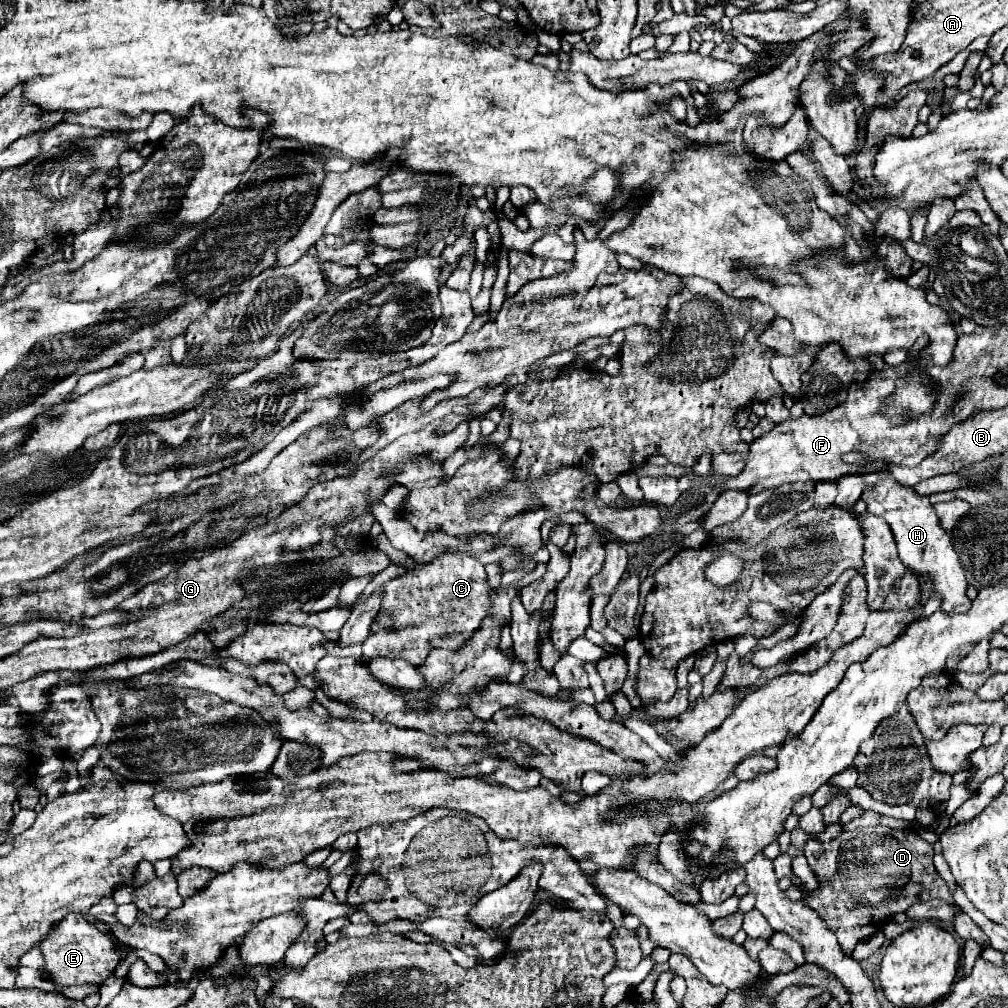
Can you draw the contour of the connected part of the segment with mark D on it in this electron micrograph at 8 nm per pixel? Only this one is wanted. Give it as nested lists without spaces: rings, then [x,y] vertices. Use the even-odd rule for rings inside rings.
[[[861,828],[861,830],[857,830],[855,834],[853,832],[843,832],[843,834],[839,834],[835,840],[831,840],[831,842],[817,842],[817,840],[807,840],[805,842],[805,856],[807,856],[807,862],[809,862],[809,866],[811,866],[811,870],[815,872],[815,876],[817,876],[817,880],[819,880],[819,888],[815,890],[815,892],[809,892],[807,894],[807,898],[805,898],[805,902],[827,922],[827,926],[829,926],[829,930],[831,932],[835,932],[835,936],[837,936],[837,940],[839,940],[839,946],[841,946],[841,950],[845,952],[845,956],[851,956],[851,952],[855,950],[855,946],[857,946],[857,942],[863,942],[863,940],[867,940],[867,938],[871,938],[879,928],[883,928],[885,924],[883,922],[887,922],[893,914],[899,914],[899,912],[905,912],[911,904],[915,904],[915,902],[921,902],[921,900],[931,900],[931,898],[941,898],[941,900],[947,900],[947,902],[953,902],[953,896],[951,896],[951,892],[949,892],[949,888],[947,888],[947,884],[945,884],[945,880],[935,872],[935,868],[931,866],[931,858],[933,858],[933,846],[929,844],[929,842],[925,842],[919,834],[915,834],[915,832],[909,832],[909,830],[901,830],[901,828]],[[855,868],[869,868],[869,874],[871,874],[871,868],[873,868],[873,872],[879,872],[879,878],[875,876],[873,880],[869,878],[869,880],[865,880],[863,882],[863,904],[859,904],[859,902],[855,902]]]

